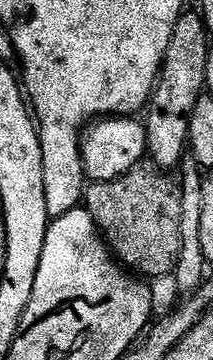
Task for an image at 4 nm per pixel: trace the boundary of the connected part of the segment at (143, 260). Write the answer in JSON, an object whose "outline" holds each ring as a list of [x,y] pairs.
{"outline":[[[141,163],[118,179],[89,184],[82,201],[94,223],[100,228],[100,236],[104,238],[121,266],[127,267],[133,274],[143,275],[148,279],[166,276],[175,270],[178,251],[182,247],[182,199],[175,176],[159,169],[156,164]]]}

